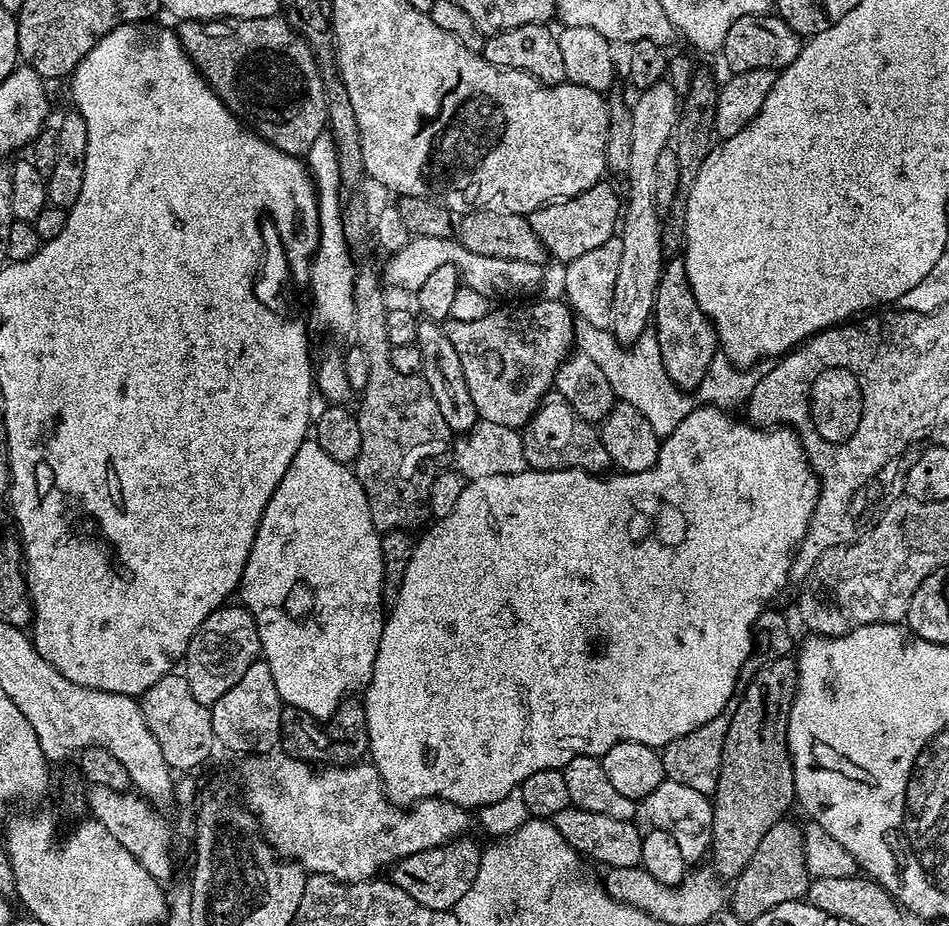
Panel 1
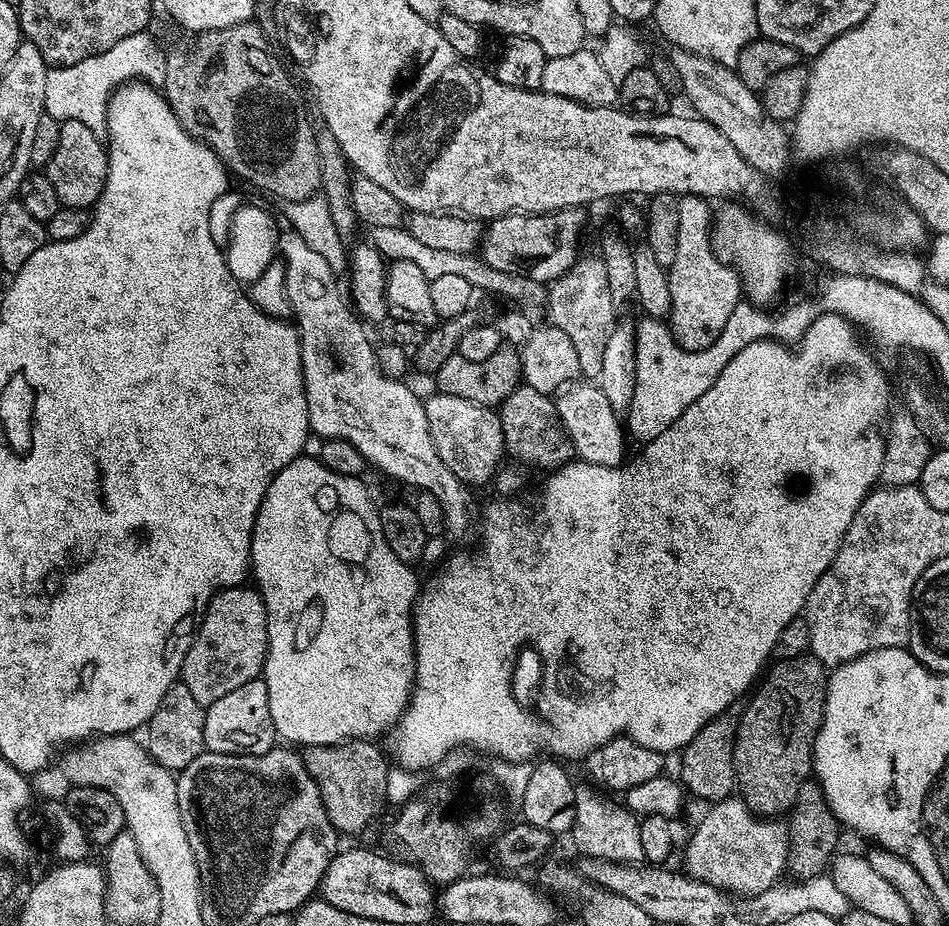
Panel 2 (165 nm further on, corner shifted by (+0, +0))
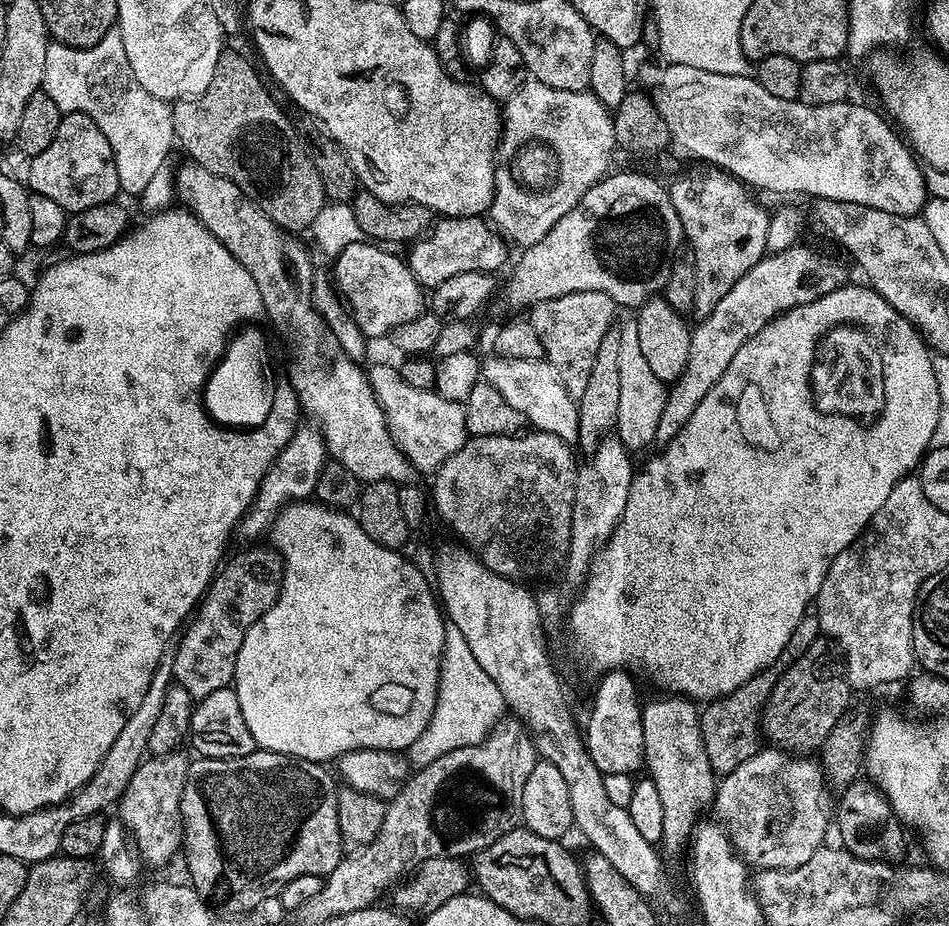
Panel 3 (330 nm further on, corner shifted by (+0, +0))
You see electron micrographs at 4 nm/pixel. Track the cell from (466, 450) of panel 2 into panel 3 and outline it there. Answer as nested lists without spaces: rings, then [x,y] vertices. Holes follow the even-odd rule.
[[[376,364],[370,368],[372,389],[382,406],[392,439],[417,473],[435,473],[446,460],[470,439],[464,405],[459,400],[447,400],[435,390],[418,390],[402,378],[399,367]]]

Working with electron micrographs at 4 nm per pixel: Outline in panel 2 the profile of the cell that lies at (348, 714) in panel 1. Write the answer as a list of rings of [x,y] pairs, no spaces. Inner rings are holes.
[[[343,740],[340,744],[309,744],[303,749],[302,759],[310,778],[318,786],[318,794],[322,798],[322,806],[336,827],[337,833],[352,836],[360,832],[375,816],[380,808],[380,803],[386,800],[386,778],[390,767],[387,755],[380,753],[379,743],[372,740]]]

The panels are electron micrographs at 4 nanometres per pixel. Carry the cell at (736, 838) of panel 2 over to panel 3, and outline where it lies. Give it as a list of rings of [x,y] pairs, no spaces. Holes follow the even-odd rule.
[[[764,746],[761,747],[760,751],[755,752],[753,756],[746,758],[746,762],[742,762],[742,766],[738,766],[738,770],[727,773],[727,775],[719,781],[716,789],[716,799],[714,801],[714,809],[715,808],[718,816],[716,818],[726,825],[728,838],[732,841],[732,847],[736,849],[737,854],[739,854],[741,860],[743,860],[745,864],[756,870],[790,869],[802,866],[804,862],[809,861],[809,859],[813,857],[816,850],[826,844],[826,838],[824,838],[824,835],[828,832],[828,822],[830,826],[830,821],[834,816],[834,796],[830,791],[828,781],[824,778],[823,767],[821,767],[816,760],[814,762],[812,761],[812,758],[809,758],[804,754],[786,752],[783,748]]]

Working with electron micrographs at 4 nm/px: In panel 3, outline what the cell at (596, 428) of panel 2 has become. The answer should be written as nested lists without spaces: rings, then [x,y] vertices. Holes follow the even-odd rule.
[[[489,355],[488,361],[482,364],[483,383],[494,386],[514,410],[524,415],[525,421],[535,431],[554,434],[567,444],[575,445],[580,438],[578,414],[580,405],[577,397],[571,396],[554,366],[547,358],[520,358],[511,360],[505,356]]]

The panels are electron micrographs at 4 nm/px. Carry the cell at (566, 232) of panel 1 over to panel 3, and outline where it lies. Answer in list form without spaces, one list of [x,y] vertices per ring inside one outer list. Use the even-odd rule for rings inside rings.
[[[480,216],[440,218],[407,249],[409,252],[406,253],[406,259],[409,270],[416,275],[416,280],[425,289],[431,290],[446,282],[446,278],[454,278],[454,274],[499,273],[499,268],[504,264],[504,247],[504,237]]]

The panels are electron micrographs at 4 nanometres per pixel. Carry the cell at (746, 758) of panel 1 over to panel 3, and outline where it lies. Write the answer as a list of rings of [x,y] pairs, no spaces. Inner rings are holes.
[[[817,638],[805,652],[776,677],[776,685],[764,704],[762,736],[769,745],[793,754],[812,754],[823,748],[830,730],[853,703],[854,689],[848,683],[844,657],[833,641]]]

